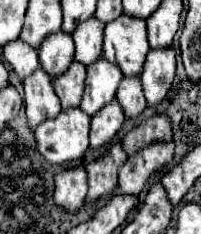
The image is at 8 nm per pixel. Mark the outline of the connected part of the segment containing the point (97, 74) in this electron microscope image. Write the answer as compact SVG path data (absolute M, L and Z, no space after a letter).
M99 57L93 65L89 65L81 109L85 109L87 115L97 113L97 109L101 109L115 97L121 77L121 69L117 69L117 65L107 61L105 57Z

